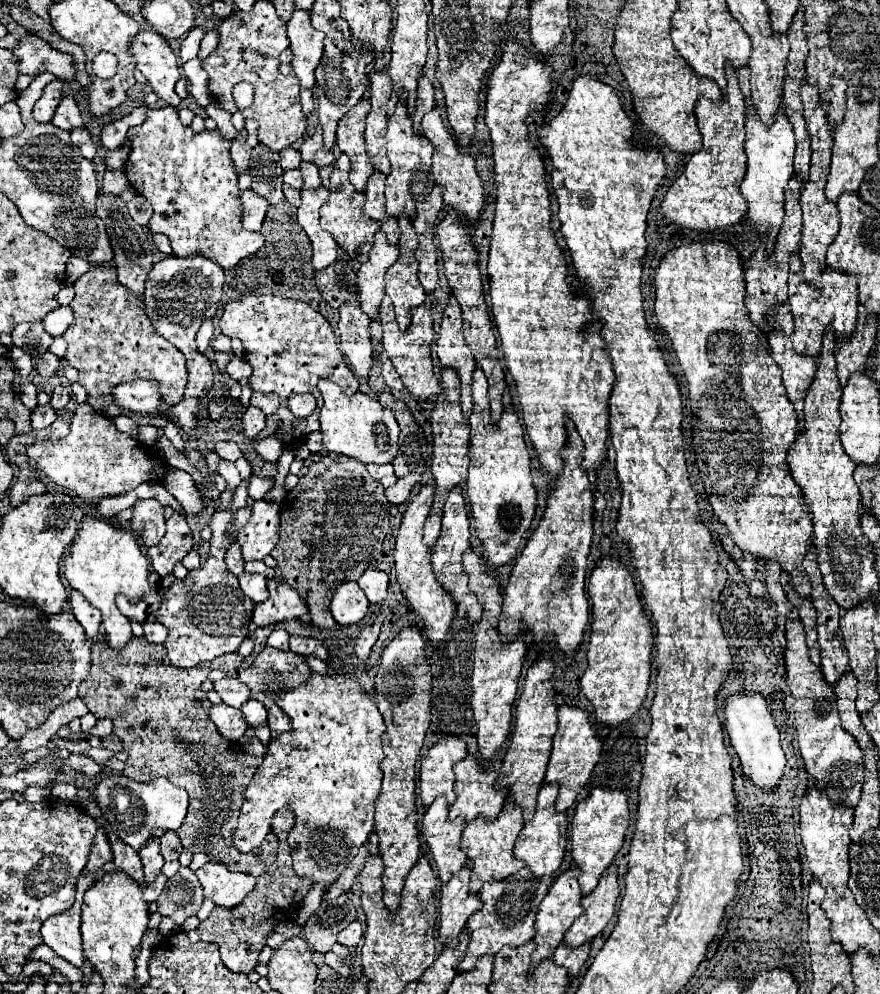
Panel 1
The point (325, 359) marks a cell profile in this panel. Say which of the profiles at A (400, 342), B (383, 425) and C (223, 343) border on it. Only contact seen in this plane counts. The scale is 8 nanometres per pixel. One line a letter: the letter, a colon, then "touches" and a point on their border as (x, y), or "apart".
A: apart
B: touches (322, 396)
C: touches (226, 335)

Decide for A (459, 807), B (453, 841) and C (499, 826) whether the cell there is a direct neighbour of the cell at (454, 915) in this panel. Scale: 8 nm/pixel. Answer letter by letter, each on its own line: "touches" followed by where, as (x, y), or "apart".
A: apart
B: touches (454, 872)
C: touches (469, 879)

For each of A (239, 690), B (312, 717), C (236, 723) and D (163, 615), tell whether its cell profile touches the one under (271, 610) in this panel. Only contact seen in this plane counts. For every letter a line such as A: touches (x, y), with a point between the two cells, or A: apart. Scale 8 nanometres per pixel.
A: apart
B: apart
C: apart
D: touches (252, 611)

